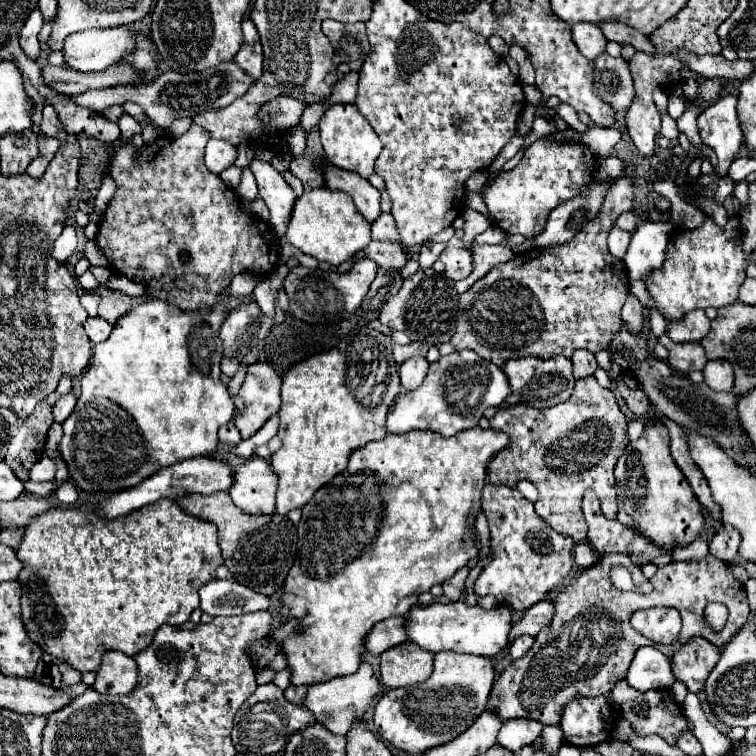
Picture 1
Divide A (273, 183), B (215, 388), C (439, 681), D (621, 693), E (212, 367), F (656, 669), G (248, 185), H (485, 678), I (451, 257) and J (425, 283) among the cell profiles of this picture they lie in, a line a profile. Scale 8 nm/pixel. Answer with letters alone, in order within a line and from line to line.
A
B E
C H
D
F
G
I
J

